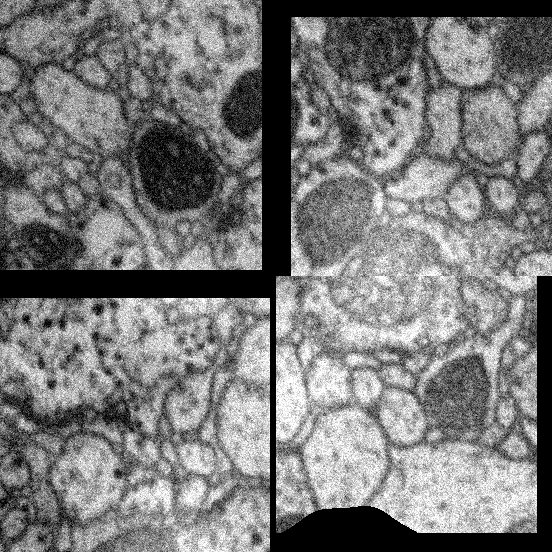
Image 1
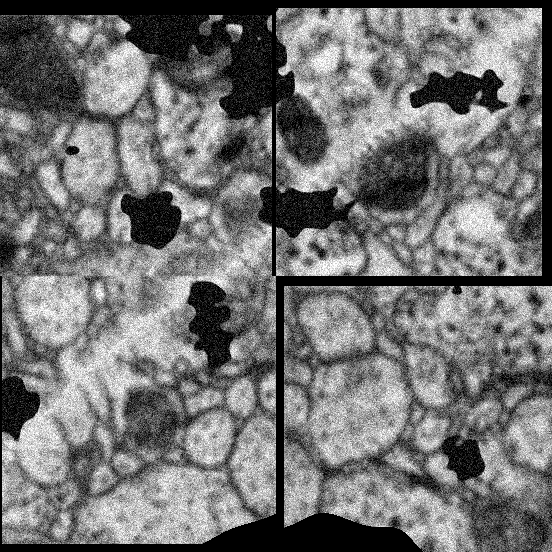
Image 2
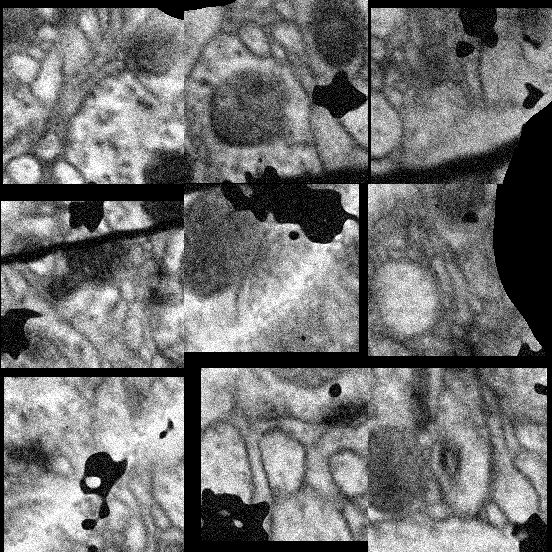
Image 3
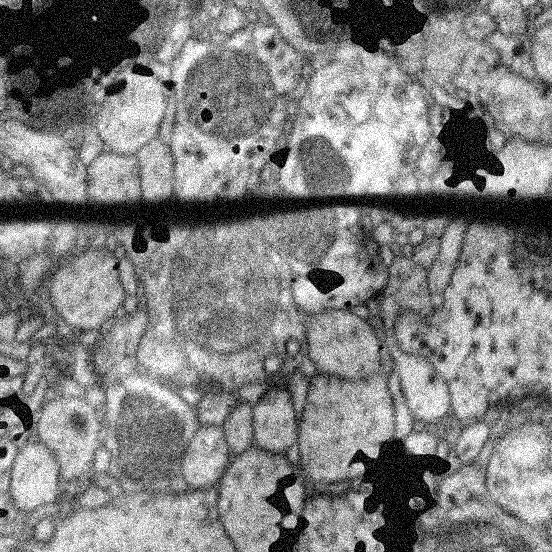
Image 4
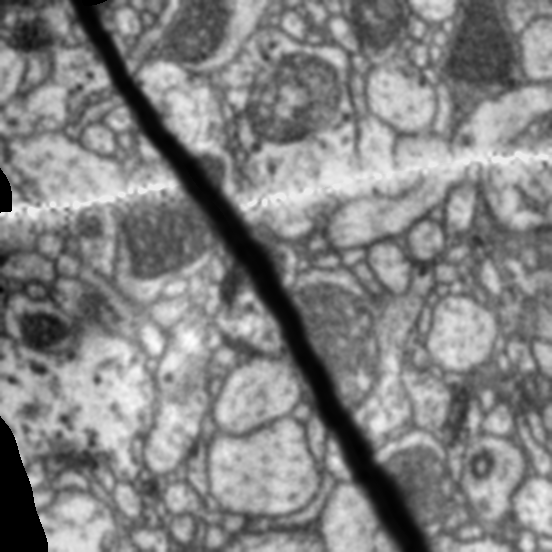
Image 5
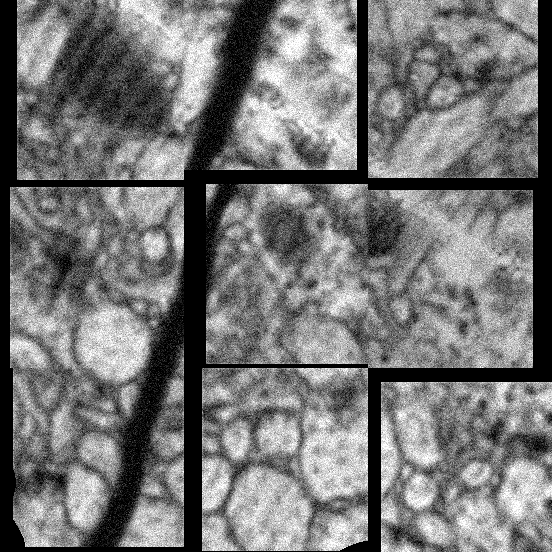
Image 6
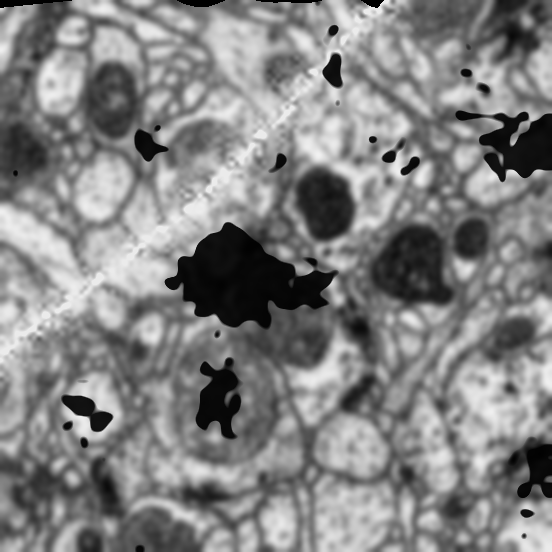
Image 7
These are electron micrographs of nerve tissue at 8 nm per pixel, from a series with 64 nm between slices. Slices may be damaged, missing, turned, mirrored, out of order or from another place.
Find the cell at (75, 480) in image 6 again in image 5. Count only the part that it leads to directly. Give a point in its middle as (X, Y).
(536, 505)

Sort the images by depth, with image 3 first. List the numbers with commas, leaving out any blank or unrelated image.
3, 7, 5, 4, 1, 2, 6

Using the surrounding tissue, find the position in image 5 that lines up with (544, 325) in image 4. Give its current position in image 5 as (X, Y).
(44, 399)

